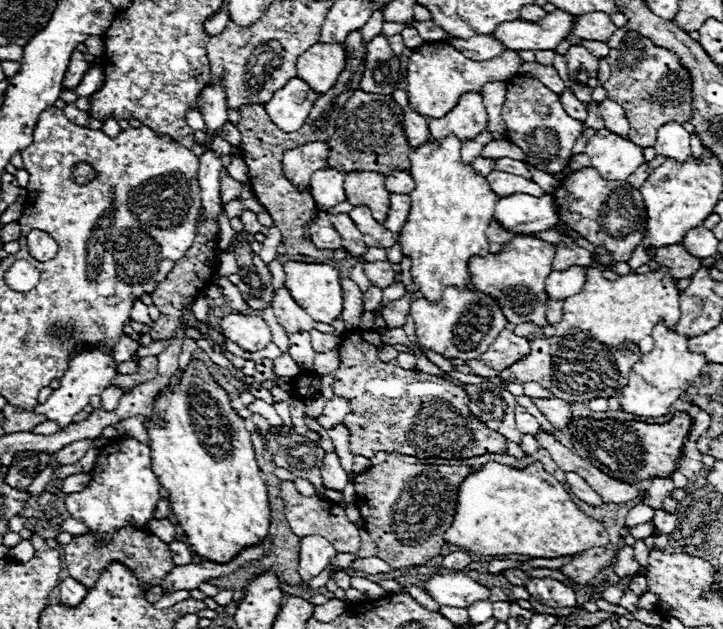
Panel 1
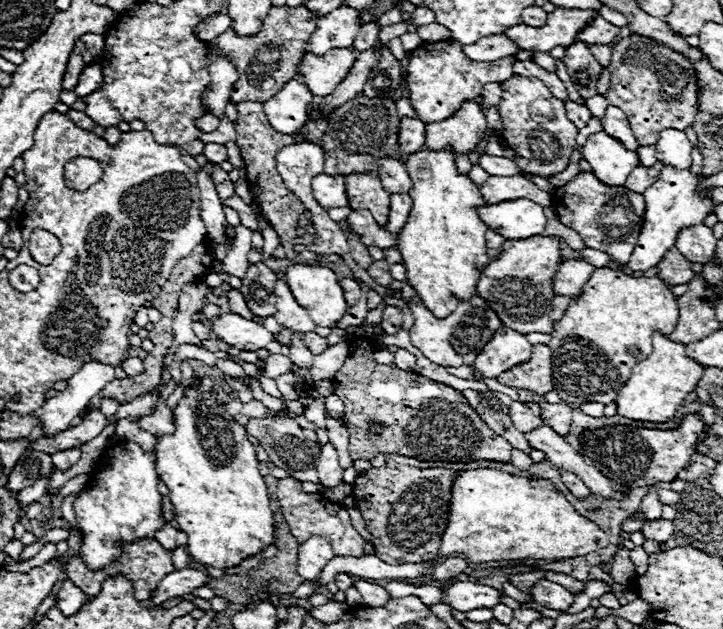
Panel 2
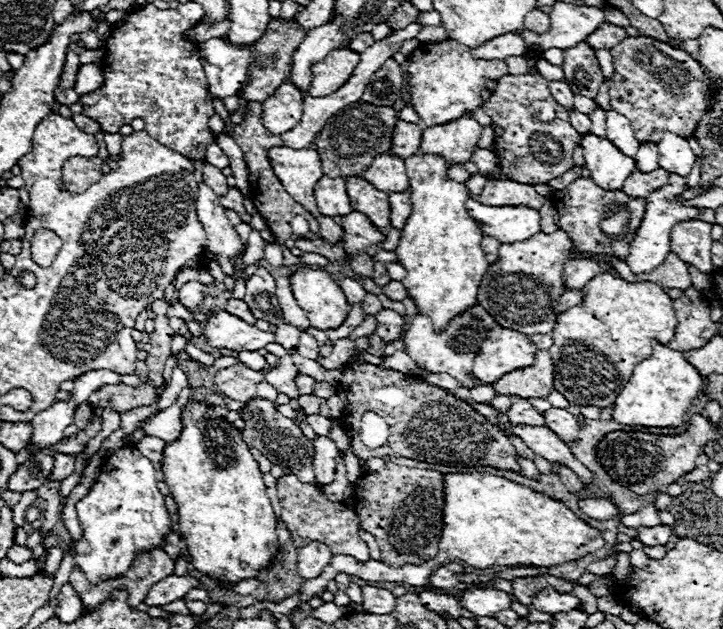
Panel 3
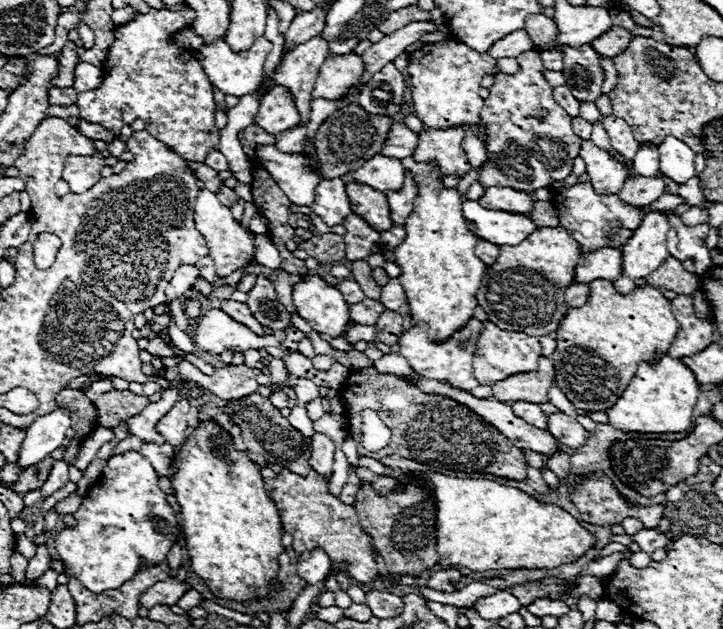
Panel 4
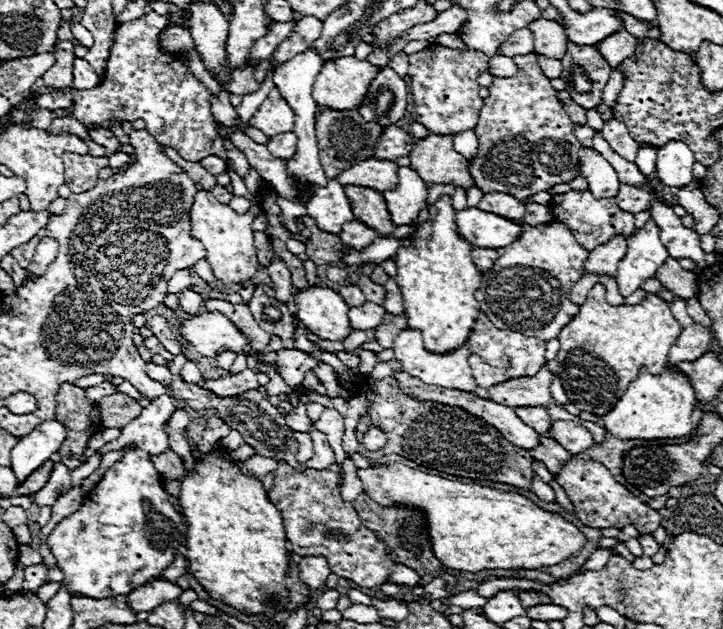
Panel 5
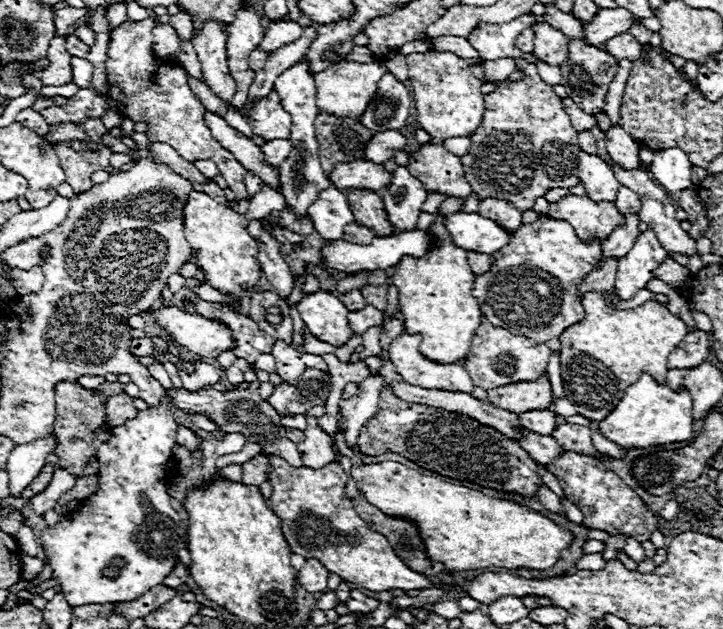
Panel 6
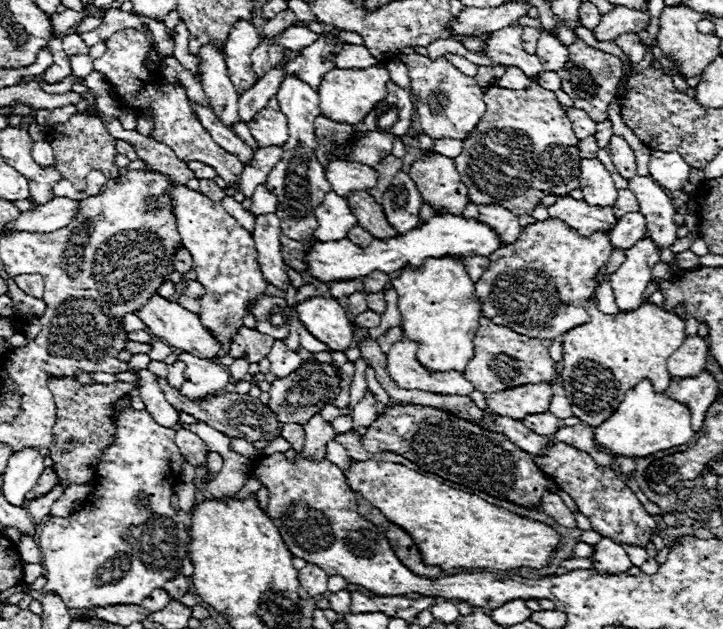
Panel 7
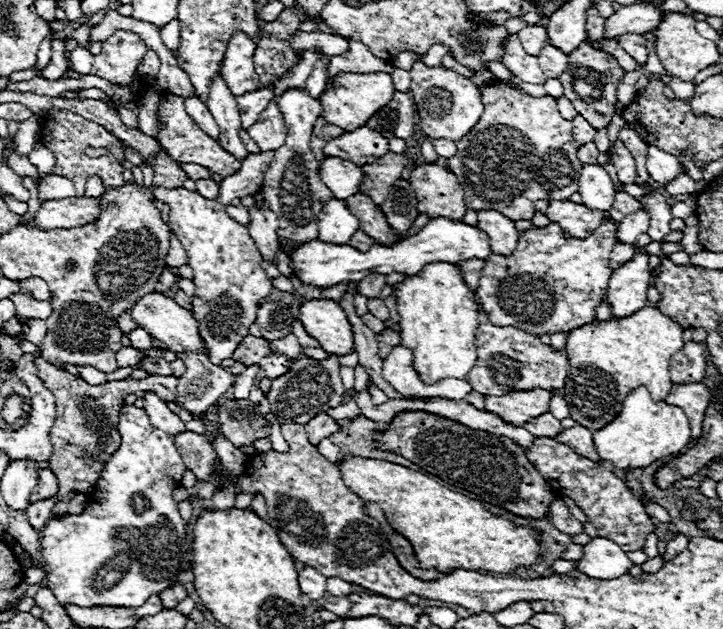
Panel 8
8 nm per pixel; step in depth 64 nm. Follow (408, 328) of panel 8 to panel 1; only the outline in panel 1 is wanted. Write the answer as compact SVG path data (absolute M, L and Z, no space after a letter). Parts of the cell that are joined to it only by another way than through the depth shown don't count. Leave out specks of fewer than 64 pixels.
M456 136L444 138L440 144L428 140L424 146L410 152L410 174L414 178L416 188L408 194L412 198L412 208L408 214L408 224L398 234L398 244L402 246L402 254L412 260L412 282L418 286L418 290L424 294L430 302L440 302L442 292L448 286L468 290L470 288L470 270L468 262L472 256L486 256L488 254L488 238L486 228L490 226L496 196L490 192L486 178L478 176L472 166L462 164L460 160L460 148L462 142Z

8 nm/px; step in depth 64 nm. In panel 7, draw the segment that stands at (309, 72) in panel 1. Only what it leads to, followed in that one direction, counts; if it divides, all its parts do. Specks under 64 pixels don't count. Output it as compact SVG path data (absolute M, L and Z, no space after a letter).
M334 68L334 70L330 70L324 76L324 82L318 90L322 116L326 116L338 124L350 124L350 126L360 124L370 114L374 104L378 104L386 98L388 82L390 82L390 74L386 68L366 68L366 70L338 70L338 68Z

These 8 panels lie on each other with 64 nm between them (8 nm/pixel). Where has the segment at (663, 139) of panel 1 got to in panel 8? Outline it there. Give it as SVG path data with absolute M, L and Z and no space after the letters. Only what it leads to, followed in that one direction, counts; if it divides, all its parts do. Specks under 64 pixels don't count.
M648 146L646 168L648 168L652 180L656 180L660 184L664 184L664 182L668 182L668 180L672 180L674 176L680 174L678 158L674 154L660 150L658 146Z

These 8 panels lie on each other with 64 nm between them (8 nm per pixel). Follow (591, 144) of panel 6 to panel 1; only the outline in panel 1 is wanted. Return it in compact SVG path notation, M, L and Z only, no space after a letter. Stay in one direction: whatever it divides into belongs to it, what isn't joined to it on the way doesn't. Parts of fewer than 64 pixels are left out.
M566 90L566 92L560 96L560 100L562 100L562 106L566 108L566 112L568 112L570 118L580 120L580 122L586 122L586 118L588 118L588 108L586 108L572 92Z

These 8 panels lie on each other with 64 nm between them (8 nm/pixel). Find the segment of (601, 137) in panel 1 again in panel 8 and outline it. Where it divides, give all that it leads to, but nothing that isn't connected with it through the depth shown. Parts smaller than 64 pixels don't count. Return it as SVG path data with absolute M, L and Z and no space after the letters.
M584 164L582 176L580 176L580 188L578 188L584 206L594 208L600 212L608 212L614 202L614 188L606 174L606 170L596 164Z

